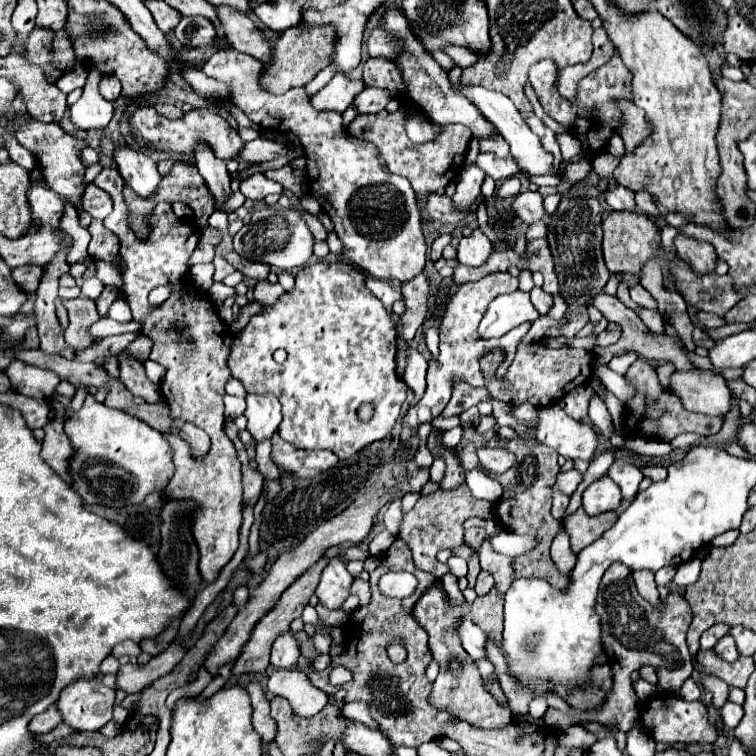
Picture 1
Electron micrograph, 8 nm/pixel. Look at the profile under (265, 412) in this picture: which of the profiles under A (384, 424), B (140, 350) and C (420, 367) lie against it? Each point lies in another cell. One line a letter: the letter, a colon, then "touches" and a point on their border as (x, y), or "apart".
A: touches (276, 398)
B: apart
C: apart

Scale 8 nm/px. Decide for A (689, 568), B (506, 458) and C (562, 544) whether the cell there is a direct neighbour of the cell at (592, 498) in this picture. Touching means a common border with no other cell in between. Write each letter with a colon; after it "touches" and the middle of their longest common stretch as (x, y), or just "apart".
A: apart
B: apart
C: apart

